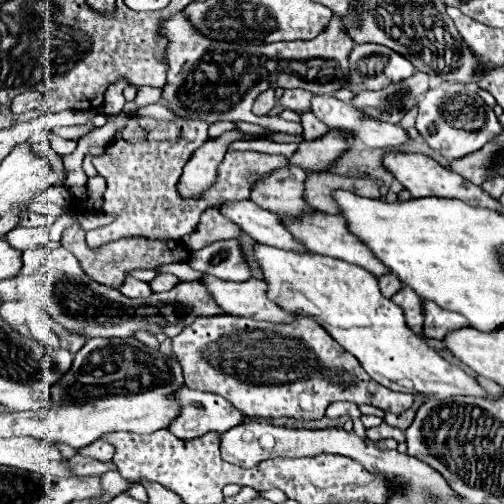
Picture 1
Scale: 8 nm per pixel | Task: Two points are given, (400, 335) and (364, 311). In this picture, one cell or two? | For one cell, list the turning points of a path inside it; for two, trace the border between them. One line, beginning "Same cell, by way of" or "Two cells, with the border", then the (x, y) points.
Same cell, by way of (395, 326), (377, 319), (371, 315)

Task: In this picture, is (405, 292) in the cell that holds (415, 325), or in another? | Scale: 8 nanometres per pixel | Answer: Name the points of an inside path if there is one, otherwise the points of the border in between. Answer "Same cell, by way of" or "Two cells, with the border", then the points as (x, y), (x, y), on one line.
Same cell, by way of (417, 310)

